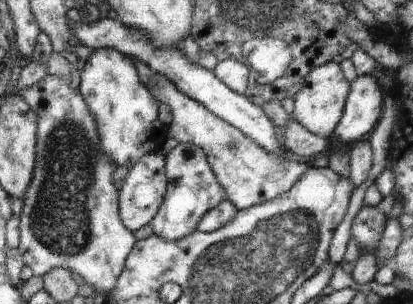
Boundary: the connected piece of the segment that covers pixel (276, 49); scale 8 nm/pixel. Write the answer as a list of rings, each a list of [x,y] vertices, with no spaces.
[[[262,35],[249,39],[242,44],[241,52],[247,61],[246,65],[256,76],[256,82],[262,85],[270,85],[282,77],[291,62],[291,49],[288,42],[275,35]]]

